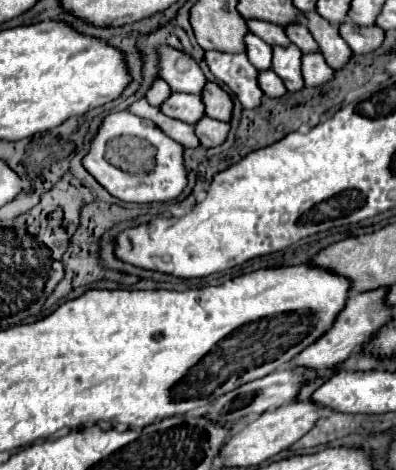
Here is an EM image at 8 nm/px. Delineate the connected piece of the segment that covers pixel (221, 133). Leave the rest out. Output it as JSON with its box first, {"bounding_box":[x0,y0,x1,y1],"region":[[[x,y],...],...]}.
{"bounding_box":[196,117,230,149],"region":[[[204,117],[200,119],[200,123],[196,123],[196,135],[200,137],[200,143],[210,149],[210,147],[218,147],[226,141],[230,133],[230,125],[216,121],[212,117]]]}

